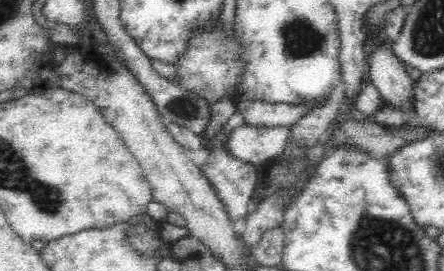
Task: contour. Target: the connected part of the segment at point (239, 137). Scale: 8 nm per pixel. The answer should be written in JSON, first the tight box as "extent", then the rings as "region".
{"extent":[228,126,292,166],"region":[[[238,126],[230,132],[228,150],[244,162],[262,166],[284,152],[290,130],[292,126]]]}

